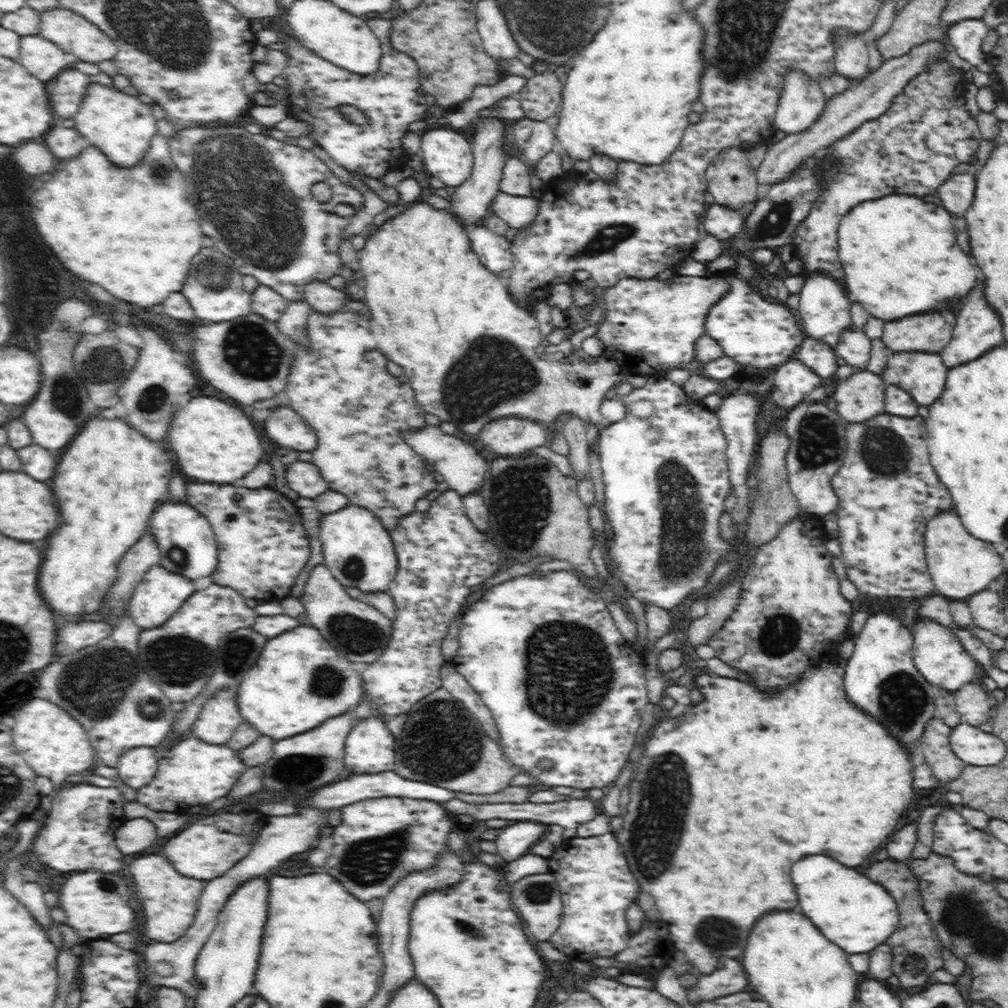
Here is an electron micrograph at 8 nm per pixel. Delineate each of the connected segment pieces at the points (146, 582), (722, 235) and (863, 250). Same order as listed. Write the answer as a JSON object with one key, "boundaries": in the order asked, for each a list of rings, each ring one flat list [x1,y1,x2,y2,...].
{"boundaries":[[[160,563,144,575,144,578,134,592,131,599,130,617,141,630,150,630,152,627,159,627,160,624,166,623,168,619,196,593,196,584,192,579,180,573,165,569]],[[710,203,700,219,700,226,705,234,718,239,730,239,743,229,744,221,738,210]],[[888,195,879,199,869,200,868,202,858,203,856,206,852,207,840,221,838,236,839,258,843,264,844,271,844,286,846,286,849,291,851,302,860,302,870,314,881,318,885,322,902,318,902,316,908,316,909,314,918,314,925,310,930,310,930,308,934,309,938,308,938,306,944,307,942,306,942,302,948,302,948,304,952,302,950,307,954,306,954,302,956,302,958,308,960,308,962,304,962,296,966,298,968,291,974,287,975,280,978,279,978,276,982,276,982,274,978,272,979,268,976,266,972,257,968,254,966,255,964,250,958,245,956,234,954,234,954,221,955,218,952,217,952,213,948,212,943,205,936,200,914,195]]]}

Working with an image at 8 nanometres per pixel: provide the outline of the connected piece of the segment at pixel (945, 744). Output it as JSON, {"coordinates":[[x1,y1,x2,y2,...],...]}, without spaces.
{"coordinates":[[936,714,926,723,920,738,922,760,932,767,934,776,942,782,955,779,963,771,962,762,951,749,951,728]]}

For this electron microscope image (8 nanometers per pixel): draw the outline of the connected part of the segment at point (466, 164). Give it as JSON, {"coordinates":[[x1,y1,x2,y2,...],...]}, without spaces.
{"coordinates":[[448,128,422,132,420,155,433,181,441,186,459,186,471,175,473,148,462,133]]}

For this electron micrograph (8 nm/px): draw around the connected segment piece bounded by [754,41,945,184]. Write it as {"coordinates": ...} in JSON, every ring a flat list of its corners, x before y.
{"coordinates":[[928,42,918,47,912,48,911,52,896,59,890,59,883,61,882,64,873,72,868,73,863,79,854,80,850,83,842,92,838,95,832,95,831,98,827,98,824,110,820,112,820,116,804,130,788,133,783,139,777,143,769,146,766,151,763,160,760,165,755,169,757,174,758,184,776,184,778,180,784,180,794,168,798,168,806,158,814,156,817,151,821,151,833,143,835,140,846,136,849,132,852,132,858,126,862,126,864,122,878,118,878,116,884,115,886,110,889,110,892,99,908,84,914,76,916,76,932,59,941,59,940,52,945,50,942,43]]}

